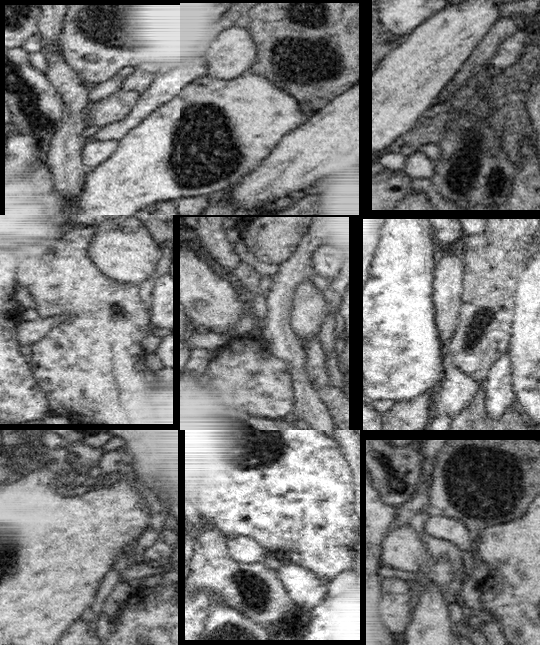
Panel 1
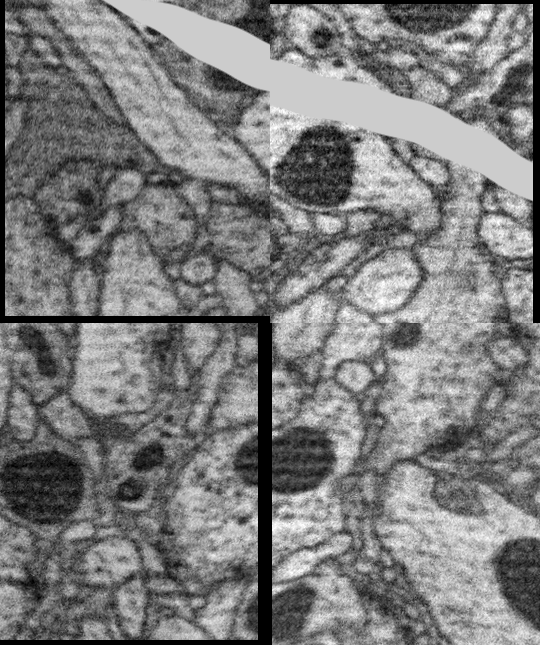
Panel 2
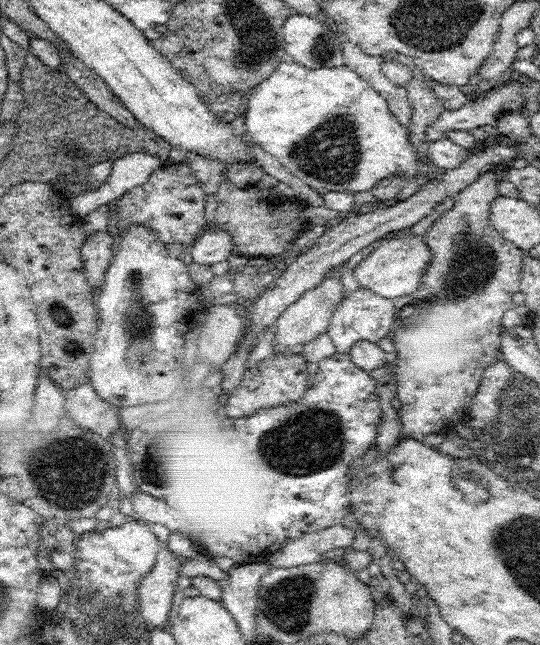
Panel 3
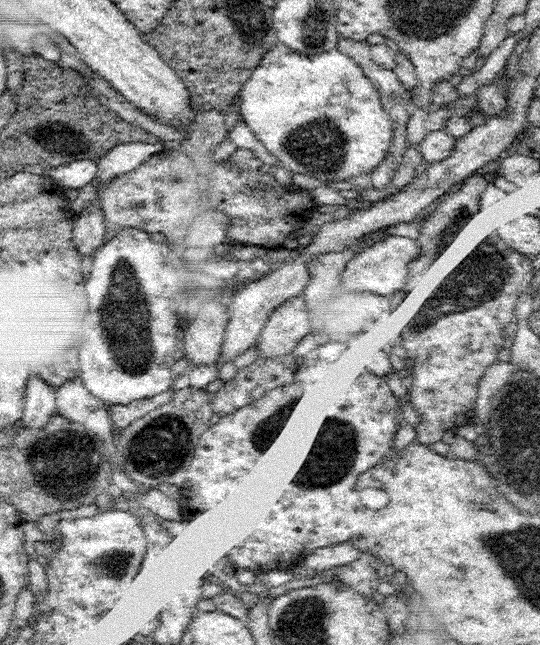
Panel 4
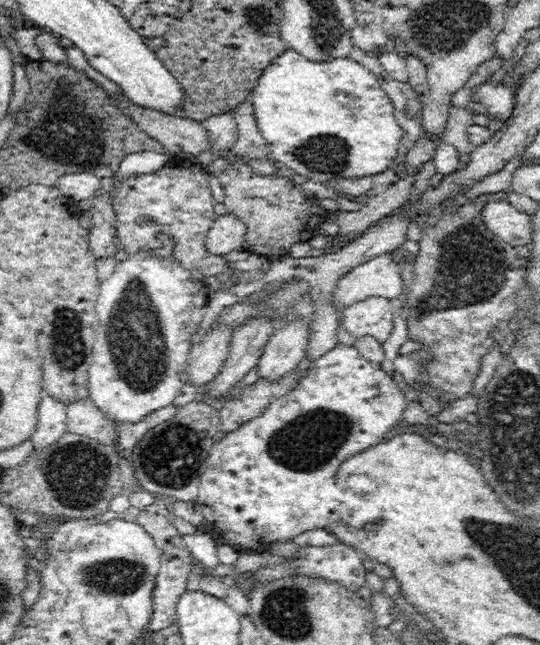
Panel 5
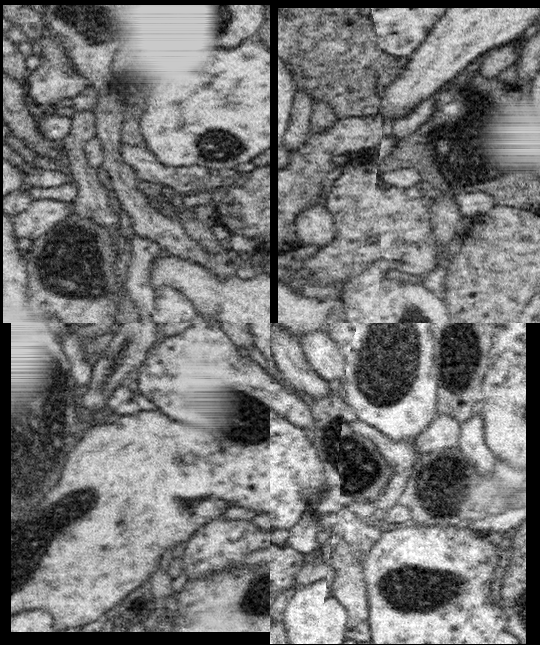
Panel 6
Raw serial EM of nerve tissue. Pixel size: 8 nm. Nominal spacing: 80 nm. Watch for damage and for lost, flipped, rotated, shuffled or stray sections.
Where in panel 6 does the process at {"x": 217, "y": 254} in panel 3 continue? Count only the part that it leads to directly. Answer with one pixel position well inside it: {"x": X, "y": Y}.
{"x": 314, "y": 226}

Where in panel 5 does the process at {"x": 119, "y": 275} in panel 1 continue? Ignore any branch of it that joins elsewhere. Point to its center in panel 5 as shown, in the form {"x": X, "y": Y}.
{"x": 378, "y": 278}

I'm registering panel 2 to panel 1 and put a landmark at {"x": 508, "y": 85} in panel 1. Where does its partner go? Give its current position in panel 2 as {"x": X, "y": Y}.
{"x": 45, "y": 86}

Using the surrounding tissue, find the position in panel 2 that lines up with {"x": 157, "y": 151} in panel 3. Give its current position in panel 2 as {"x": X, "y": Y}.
{"x": 152, "y": 163}

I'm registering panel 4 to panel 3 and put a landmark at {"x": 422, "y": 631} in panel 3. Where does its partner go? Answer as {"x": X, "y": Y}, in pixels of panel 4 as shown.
{"x": 433, "y": 643}

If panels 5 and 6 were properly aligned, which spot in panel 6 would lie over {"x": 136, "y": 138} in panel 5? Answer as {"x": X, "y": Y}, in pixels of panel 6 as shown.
{"x": 410, "y": 156}

